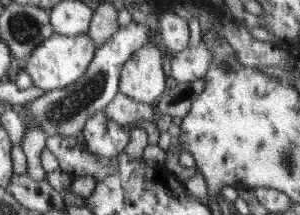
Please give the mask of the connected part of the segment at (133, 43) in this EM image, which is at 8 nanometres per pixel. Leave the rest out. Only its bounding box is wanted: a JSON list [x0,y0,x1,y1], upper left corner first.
[23,21,149,137]

